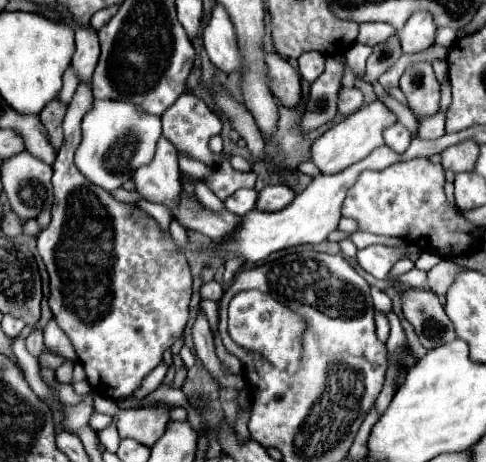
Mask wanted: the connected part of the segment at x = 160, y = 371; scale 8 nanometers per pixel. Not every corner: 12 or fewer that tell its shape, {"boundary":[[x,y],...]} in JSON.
{"boundary":[[160,362],[135,392],[141,400],[153,392],[164,380],[168,364]]}

